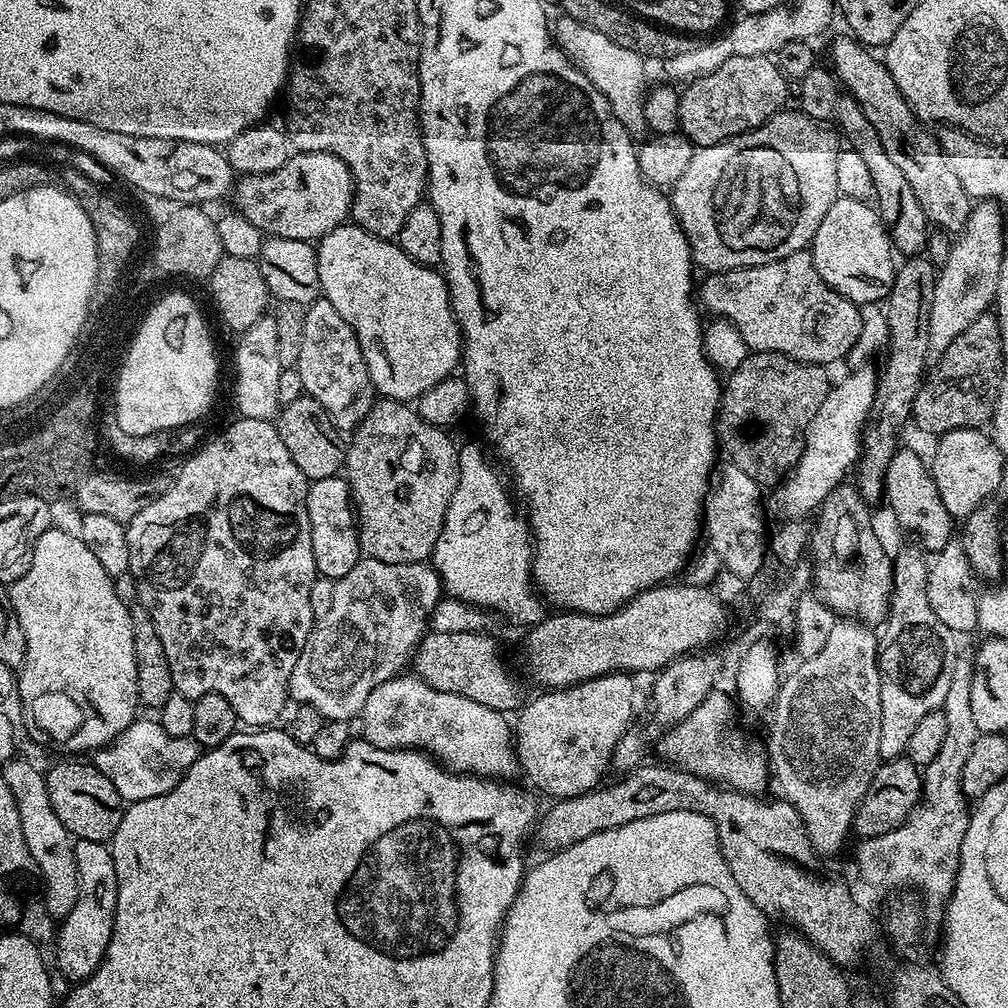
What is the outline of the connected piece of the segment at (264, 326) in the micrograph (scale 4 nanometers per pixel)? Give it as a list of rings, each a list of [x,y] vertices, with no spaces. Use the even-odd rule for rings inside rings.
[[[265,314],[246,331],[239,333],[236,344],[236,385],[232,396],[236,399],[236,408],[246,420],[275,421],[282,407],[278,398],[278,378],[282,365],[278,358],[278,342],[274,338],[275,318]]]

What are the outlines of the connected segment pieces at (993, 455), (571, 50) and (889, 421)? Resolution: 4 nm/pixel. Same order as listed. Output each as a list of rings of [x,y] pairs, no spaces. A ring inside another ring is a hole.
[[[958,428],[944,432],[937,439],[930,469],[938,488],[942,503],[956,520],[965,520],[984,504],[990,495],[994,496],[1003,483],[1002,470],[1006,458],[996,446],[993,437],[980,428]]]
[[[563,14],[557,16],[557,20],[556,17],[554,20],[556,43],[564,49],[565,54],[574,61],[576,67],[590,78],[590,82],[594,82],[598,91],[607,98],[629,136],[643,137],[649,131],[644,117],[645,93],[639,92],[636,88],[644,84],[645,57],[639,56],[634,50],[626,50],[626,46],[618,46],[618,42],[606,38],[606,34],[598,34],[598,30],[574,18]]]
[[[908,258],[897,267],[896,277],[892,283],[892,292],[889,294],[886,307],[888,307],[888,317],[886,323],[889,326],[888,340],[888,360],[884,372],[881,371],[878,385],[876,403],[872,417],[862,433],[861,453],[854,466],[854,483],[859,491],[859,496],[870,506],[876,506],[885,497],[885,474],[888,464],[892,460],[896,450],[900,446],[898,438],[911,421],[913,402],[917,396],[917,391],[924,380],[924,368],[929,361],[929,326],[930,314],[932,313],[932,303],[934,302],[934,286],[936,285],[937,269],[931,260],[927,258]]]

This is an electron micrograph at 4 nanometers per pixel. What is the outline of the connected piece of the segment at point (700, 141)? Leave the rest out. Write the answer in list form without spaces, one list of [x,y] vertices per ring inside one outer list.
[[[766,56],[726,58],[722,66],[700,76],[680,92],[679,131],[696,148],[721,144],[731,136],[762,126],[785,107],[788,84],[775,59]]]

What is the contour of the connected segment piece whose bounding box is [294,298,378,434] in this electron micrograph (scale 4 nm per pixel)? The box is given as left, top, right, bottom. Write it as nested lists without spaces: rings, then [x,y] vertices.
[[[323,298],[307,305],[302,321],[302,350],[294,367],[302,378],[304,392],[323,406],[341,433],[351,433],[360,425],[362,418],[370,414],[372,405],[378,399],[366,370],[366,358],[362,358],[362,350],[358,346],[358,338],[346,318],[342,318],[342,314],[338,314],[338,310],[334,310],[334,306]]]

